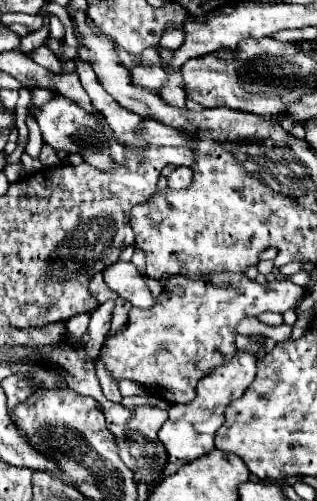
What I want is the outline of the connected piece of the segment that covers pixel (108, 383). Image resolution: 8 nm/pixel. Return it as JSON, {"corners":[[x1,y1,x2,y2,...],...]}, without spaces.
{"corners":[[96,360,96,374,98,374,98,380,102,384,102,390,104,390,104,396,112,402,120,402,122,396,120,396,120,390,118,390,118,384,112,376,108,376,108,370,104,368,104,364,100,364,100,360]]}

